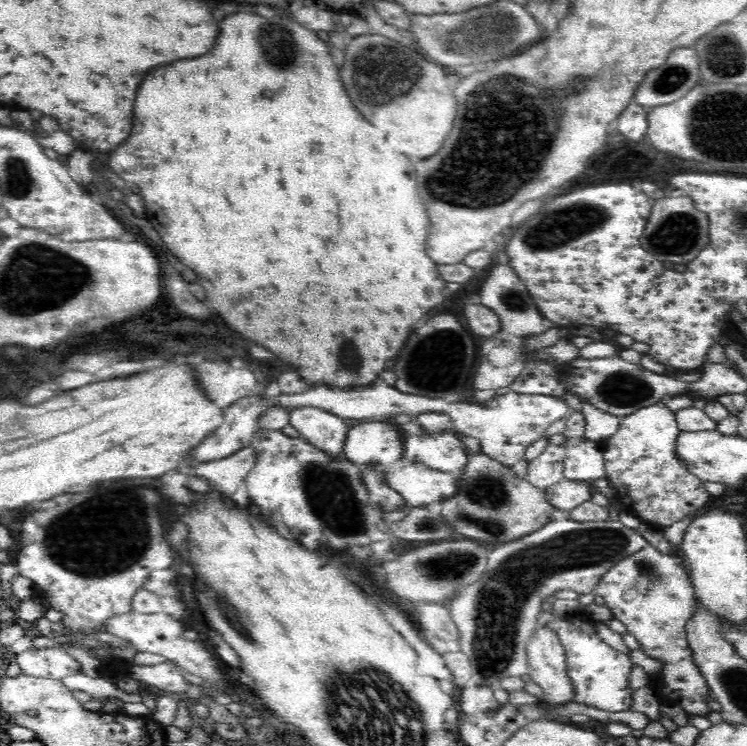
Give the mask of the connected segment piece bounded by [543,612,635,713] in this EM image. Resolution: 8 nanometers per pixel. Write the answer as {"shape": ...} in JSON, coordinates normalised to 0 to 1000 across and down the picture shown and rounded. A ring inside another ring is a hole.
{"shape":[[[783,820],[731,827],[727,830],[730,835],[746,847],[755,867],[760,906],[770,925],[767,941],[821,956],[845,953],[850,926],[841,918],[843,897],[849,891],[842,877],[823,871],[806,859],[795,845],[797,831]]]}

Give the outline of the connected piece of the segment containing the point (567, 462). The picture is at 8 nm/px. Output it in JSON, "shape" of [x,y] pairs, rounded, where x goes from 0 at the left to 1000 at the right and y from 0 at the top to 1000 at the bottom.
{"shape":[[[783,587],[759,597],[758,614],[754,617],[756,641],[787,647],[810,641],[807,602],[807,594]]]}

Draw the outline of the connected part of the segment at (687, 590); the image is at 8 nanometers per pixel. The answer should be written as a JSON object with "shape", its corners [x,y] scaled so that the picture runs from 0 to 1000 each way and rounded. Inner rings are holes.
{"shape":[[[867,729],[859,737],[838,745],[830,753],[817,760],[817,764],[806,772],[806,777],[795,786],[795,798],[810,802],[810,811],[818,818],[822,828],[838,838],[842,850],[851,854],[858,870],[870,882],[885,887],[885,909],[873,914],[871,920],[882,945],[905,945],[922,961],[945,961],[952,950],[948,948],[950,938],[957,938],[952,930],[948,916],[926,886],[926,867],[918,857],[918,834],[932,823],[937,814],[933,804],[928,783],[922,777],[922,765],[918,753],[908,740],[886,741],[880,735]]]}

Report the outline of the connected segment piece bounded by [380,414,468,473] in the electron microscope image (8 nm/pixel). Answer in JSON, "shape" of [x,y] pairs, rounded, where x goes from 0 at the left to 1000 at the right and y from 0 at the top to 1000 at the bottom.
{"shape":[[[533,555],[525,560],[509,560],[511,564],[533,570],[541,583],[541,609],[538,614],[554,622],[565,622],[581,630],[613,634],[627,622],[627,602],[613,588],[610,580],[601,578],[569,582],[550,563],[552,558]]]}

